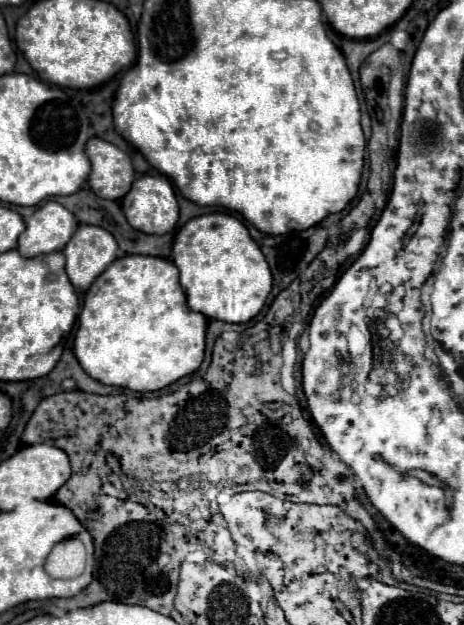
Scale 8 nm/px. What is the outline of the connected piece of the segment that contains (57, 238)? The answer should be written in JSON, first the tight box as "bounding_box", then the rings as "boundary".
{"bounding_box":[18,201,78,257],"boundary":[[[56,201],[37,207],[33,215],[23,218],[26,228],[18,237],[18,251],[22,257],[38,257],[62,251],[66,241],[78,229],[76,217]]]}

